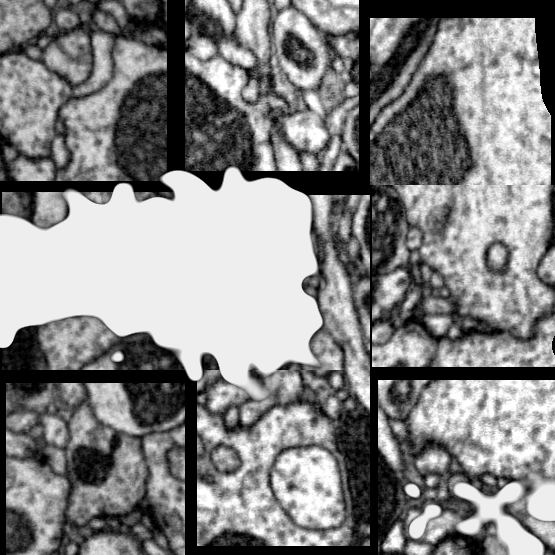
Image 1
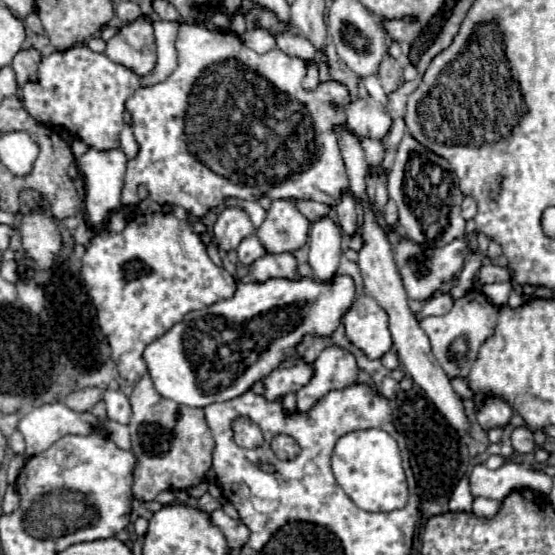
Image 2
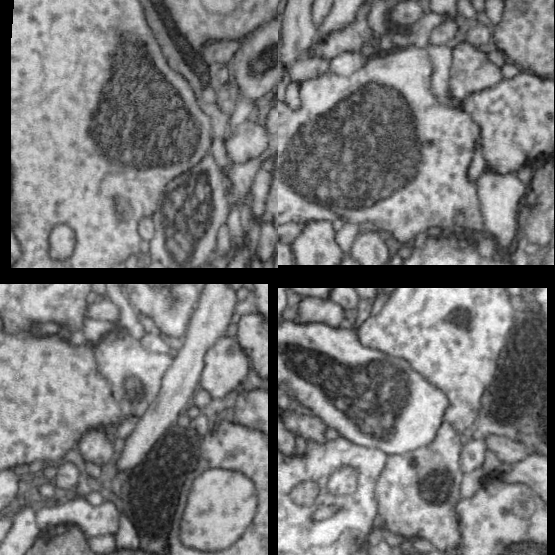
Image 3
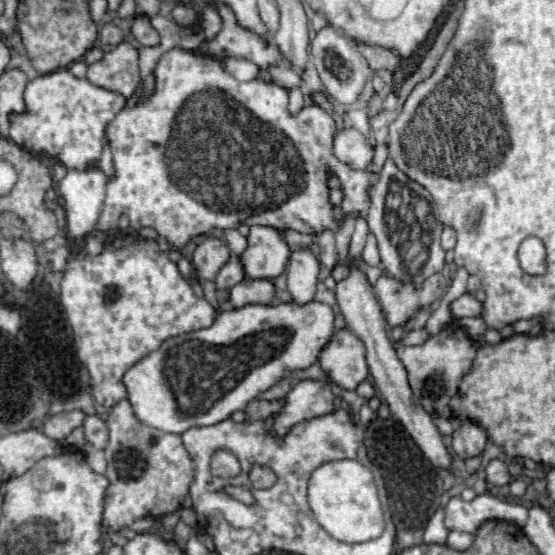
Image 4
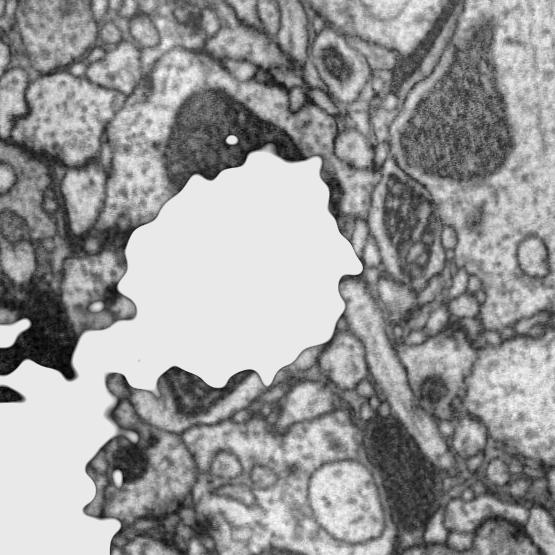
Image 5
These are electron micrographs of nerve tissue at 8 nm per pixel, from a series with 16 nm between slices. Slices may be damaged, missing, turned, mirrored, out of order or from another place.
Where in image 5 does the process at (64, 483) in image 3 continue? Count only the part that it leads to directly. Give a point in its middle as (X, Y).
(498, 472)

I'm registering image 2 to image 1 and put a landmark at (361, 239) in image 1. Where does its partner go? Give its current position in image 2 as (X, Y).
(399, 200)

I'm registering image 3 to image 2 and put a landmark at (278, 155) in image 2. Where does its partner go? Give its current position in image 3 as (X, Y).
(325, 177)

